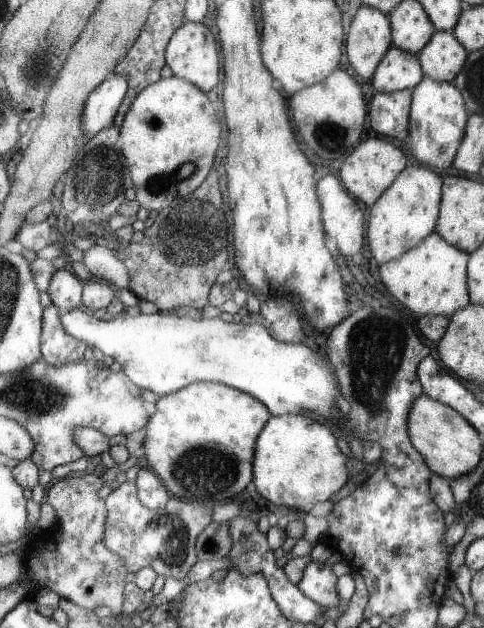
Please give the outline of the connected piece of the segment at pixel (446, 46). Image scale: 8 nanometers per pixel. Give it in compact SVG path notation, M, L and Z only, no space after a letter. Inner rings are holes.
M436 31L420 53L423 76L453 83L467 63L468 52L450 31Z

